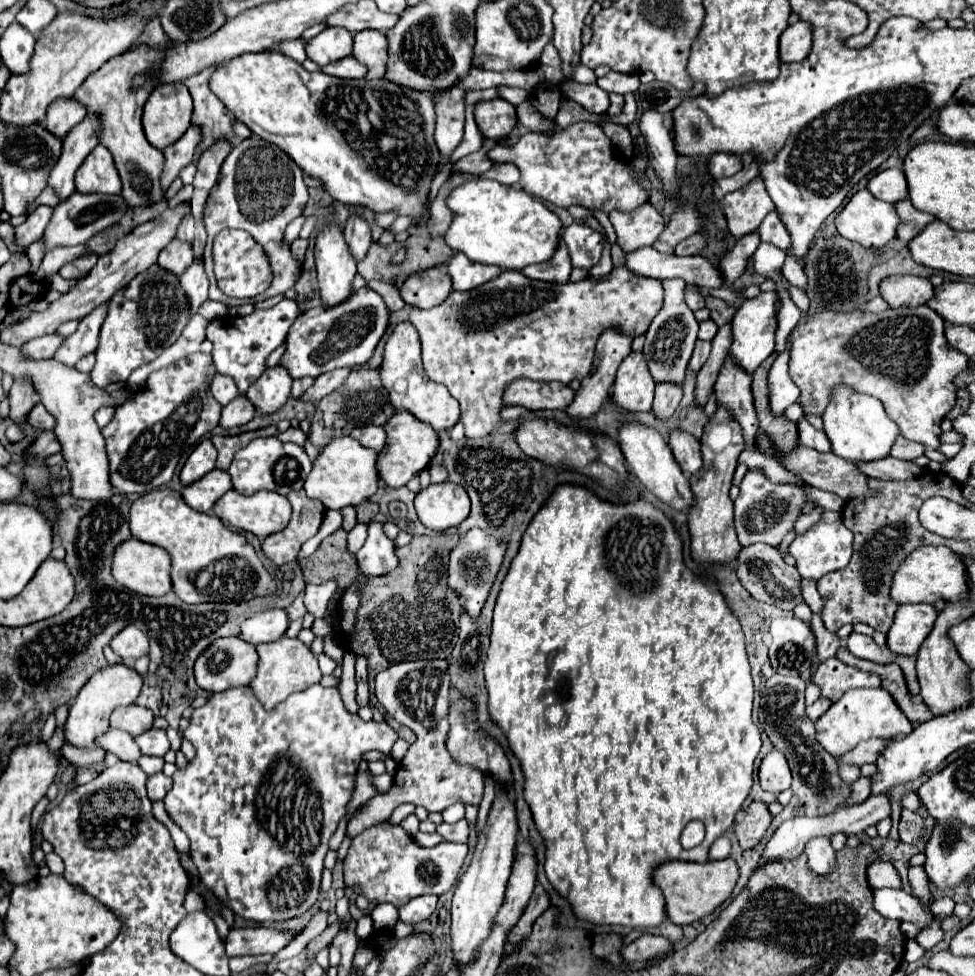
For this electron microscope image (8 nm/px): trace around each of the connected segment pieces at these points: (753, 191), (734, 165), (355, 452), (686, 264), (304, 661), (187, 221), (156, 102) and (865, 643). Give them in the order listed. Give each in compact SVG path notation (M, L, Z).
M758 175L742 189L728 193L722 201L722 209L728 219L730 233L734 237L742 237L758 229L760 221L776 207L766 193L764 179Z
M714 153L710 159L710 171L714 179L736 175L742 169L742 159L734 153Z
M344 435L334 437L314 459L312 471L304 481L304 491L308 497L324 503L326 509L342 509L346 505L358 507L364 499L376 493L378 473L376 473L376 451L364 447L360 441Z
M646 247L646 249L638 249L638 253L626 255L626 269L660 281L684 279L688 285L696 285L704 289L724 287L722 271L702 255L678 257L678 255L664 255L652 247Z
M282 637L280 641L274 643L262 643L256 645L258 651L258 673L254 677L254 681L250 683L254 695L258 697L258 701L266 707L272 709L276 703L284 701L290 693L308 689L310 685L318 683L322 673L318 669L318 659L316 655L310 651L310 647L306 647L302 641L298 639L288 639Z
M188 215L188 217L184 217L184 221L180 223L180 227L178 227L178 235L176 235L180 241L184 241L184 243L194 243L194 217L192 215Z
M184 83L158 85L146 105L142 115L142 125L146 139L164 149L178 141L182 133L190 127L192 119L192 97Z
M852 633L846 641L846 647L852 655L860 657L860 659L868 659L874 663L882 663L882 665L890 665L896 661L896 653L892 653L888 649L888 645L876 645L872 637L868 635L860 635L860 633Z

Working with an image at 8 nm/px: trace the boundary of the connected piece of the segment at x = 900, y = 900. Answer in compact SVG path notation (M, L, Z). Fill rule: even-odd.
M878 889L874 891L874 909L886 919L910 921L918 927L918 933L924 931L934 921L930 909L918 901L914 895L902 889Z

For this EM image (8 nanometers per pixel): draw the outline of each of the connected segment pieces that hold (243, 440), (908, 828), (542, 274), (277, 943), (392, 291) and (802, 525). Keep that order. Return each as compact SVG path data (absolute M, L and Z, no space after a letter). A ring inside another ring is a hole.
M268 425L256 431L246 431L240 435L226 435L226 437L210 437L210 441L214 443L214 447L218 449L218 459L216 459L216 467L218 469L228 469L234 453L242 447L246 447L254 437L268 437L268 435L276 435L276 425Z
M904 809L898 833L900 833L900 841L904 841L904 843L910 843L910 845L924 843L926 823L924 823L924 819L918 813L912 813L912 811ZM912 819L914 819L914 823L912 823Z
M558 247L558 253L554 255L554 261L548 261L546 265L530 265L530 269L522 269L522 273L530 279L542 279L550 283L566 283L570 277L572 265L566 247Z
M276 927L230 929L230 935L226 939L226 953L228 957L278 953L292 939L296 939L296 931L284 931Z
M377 279L367 280L366 286L378 292L390 311L402 309L405 306L396 286ZM394 287L394 288L392 288Z
M814 507L814 509L812 509L812 513L808 513L808 515L800 515L800 517L796 519L796 523L794 523L796 533L806 531L806 529L808 529L808 525L810 525L812 521L816 521L816 519L818 519L818 513L822 513L822 509L820 509L820 507Z

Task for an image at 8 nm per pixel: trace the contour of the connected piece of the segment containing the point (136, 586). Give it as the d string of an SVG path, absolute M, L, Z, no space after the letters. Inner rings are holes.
M126 539L116 545L112 555L112 577L140 595L164 595L170 591L170 555L152 543L144 543L140 539Z

